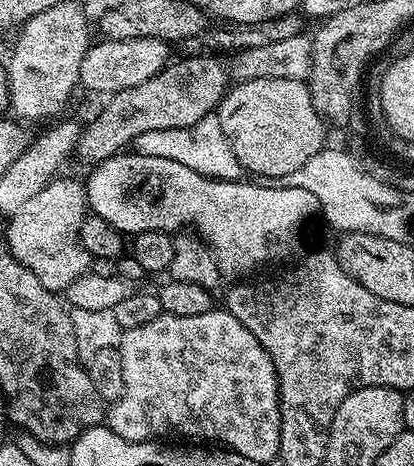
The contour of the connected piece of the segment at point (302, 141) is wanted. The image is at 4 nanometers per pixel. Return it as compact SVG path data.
M267 78L236 82L220 101L218 117L220 131L224 133L224 139L228 141L228 147L232 150L232 155L236 158L241 171L248 173L249 170L252 174L261 174L264 177L261 179L264 180L274 180L278 176L286 176L302 168L302 164L306 164L310 156L314 156L326 146L324 142L326 123L312 104L307 81L298 78L286 80Z

